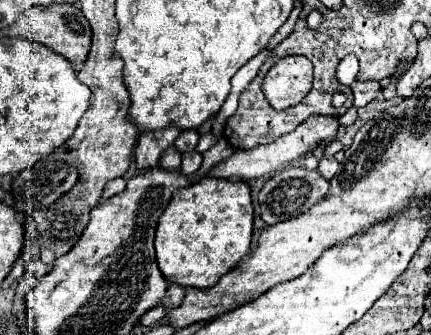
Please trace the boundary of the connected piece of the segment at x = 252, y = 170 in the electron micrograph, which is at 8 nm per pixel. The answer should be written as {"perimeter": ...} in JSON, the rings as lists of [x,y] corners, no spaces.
{"perimeter":[[[313,116],[313,118],[305,120],[297,130],[293,130],[291,134],[281,136],[281,140],[275,140],[273,144],[257,146],[257,148],[251,148],[251,150],[237,150],[231,158],[219,162],[213,168],[213,176],[215,178],[229,178],[229,180],[249,180],[249,178],[265,176],[265,174],[269,174],[273,170],[285,168],[289,162],[299,162],[309,150],[313,150],[315,144],[319,144],[323,140],[329,140],[329,138],[335,138],[337,130],[339,130],[337,118]]]}

